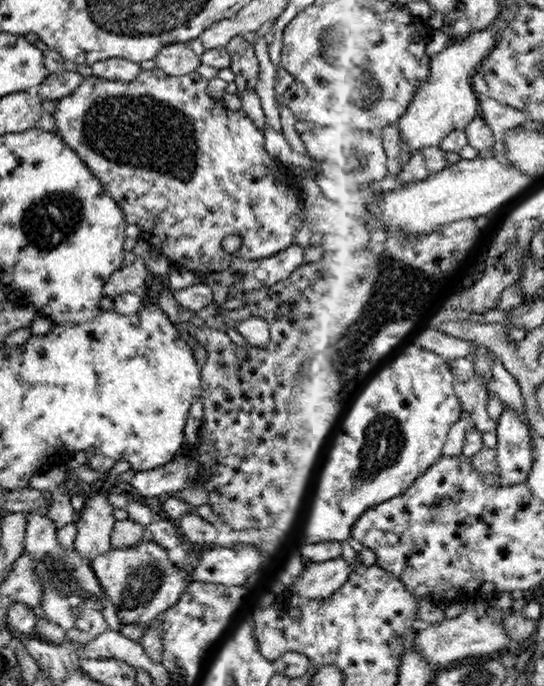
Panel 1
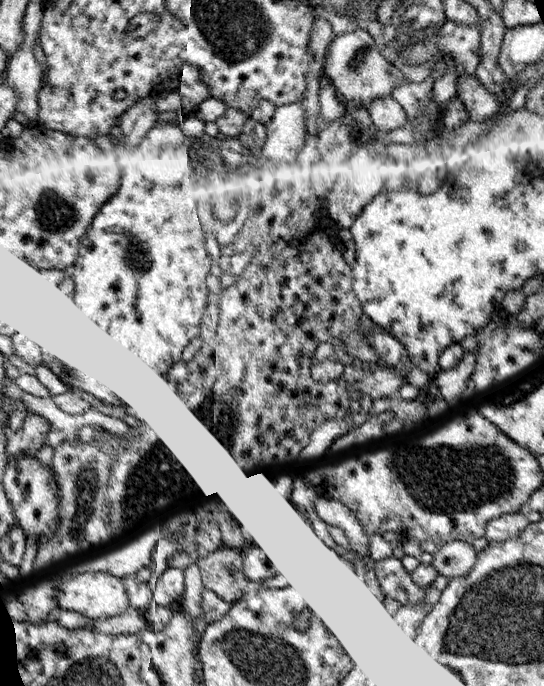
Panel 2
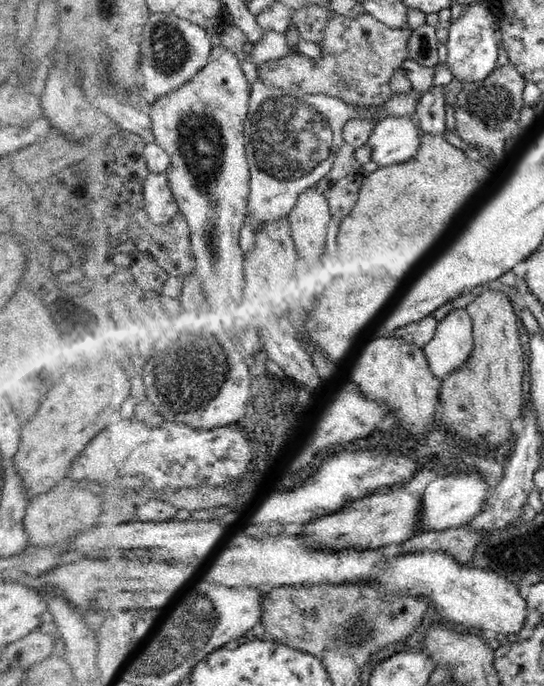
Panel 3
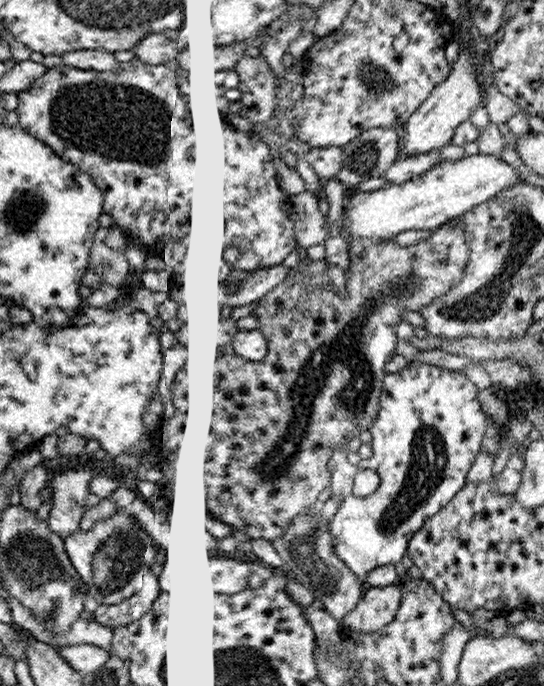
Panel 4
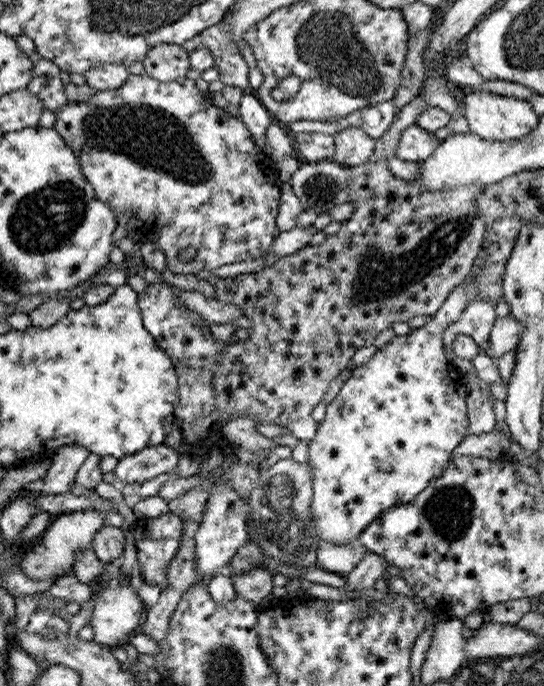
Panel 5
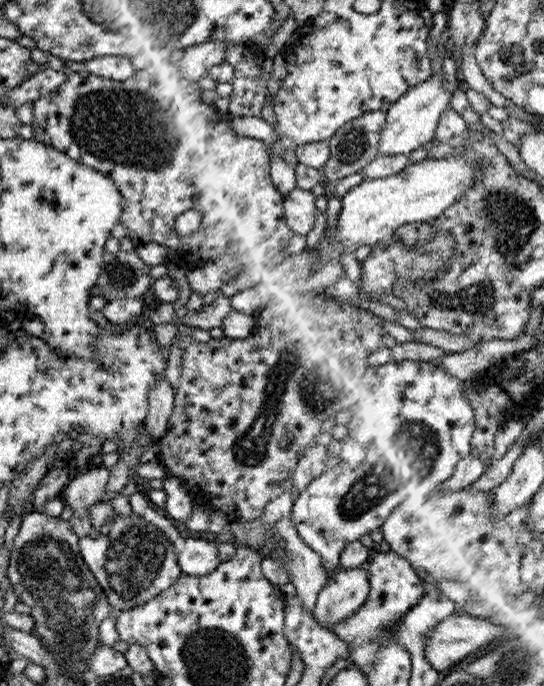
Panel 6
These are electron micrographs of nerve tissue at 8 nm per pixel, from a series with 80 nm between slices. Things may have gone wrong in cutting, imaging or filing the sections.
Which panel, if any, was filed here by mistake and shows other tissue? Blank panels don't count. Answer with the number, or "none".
3

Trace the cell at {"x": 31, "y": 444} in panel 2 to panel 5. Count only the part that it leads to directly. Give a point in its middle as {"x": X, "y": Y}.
{"x": 504, "y": 337}

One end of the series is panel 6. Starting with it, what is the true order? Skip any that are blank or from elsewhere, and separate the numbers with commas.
6, 4, 1, 2, 5

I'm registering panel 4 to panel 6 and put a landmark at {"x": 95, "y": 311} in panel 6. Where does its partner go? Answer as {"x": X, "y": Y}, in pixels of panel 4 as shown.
{"x": 85, "y": 303}

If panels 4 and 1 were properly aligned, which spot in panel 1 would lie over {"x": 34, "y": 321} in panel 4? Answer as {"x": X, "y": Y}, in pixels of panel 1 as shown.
{"x": 61, "y": 334}

